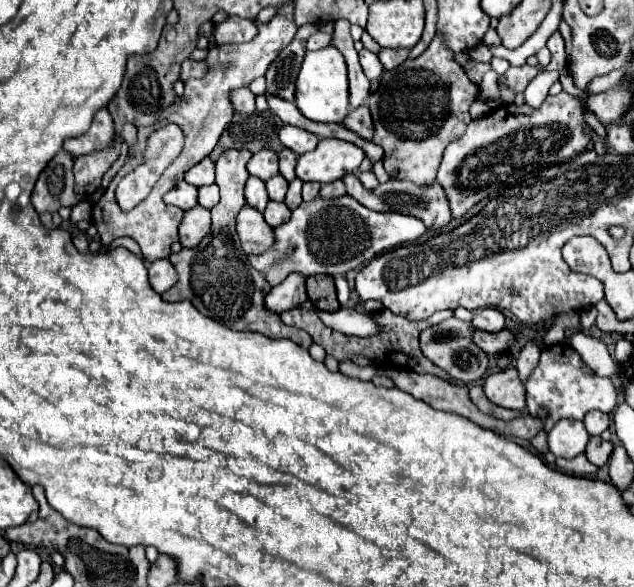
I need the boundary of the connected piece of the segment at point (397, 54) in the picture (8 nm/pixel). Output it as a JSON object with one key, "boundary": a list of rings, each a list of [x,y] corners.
{"boundary":[[[381,49],[379,61],[385,69],[395,69],[407,59],[407,55],[409,55],[409,49]]]}

